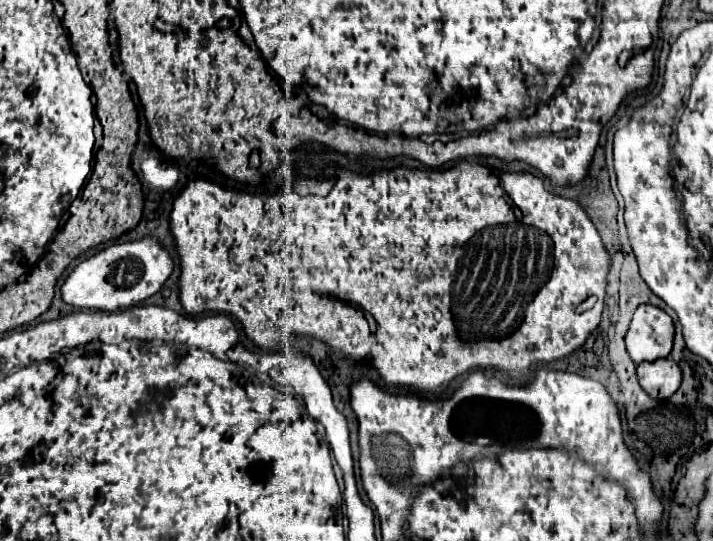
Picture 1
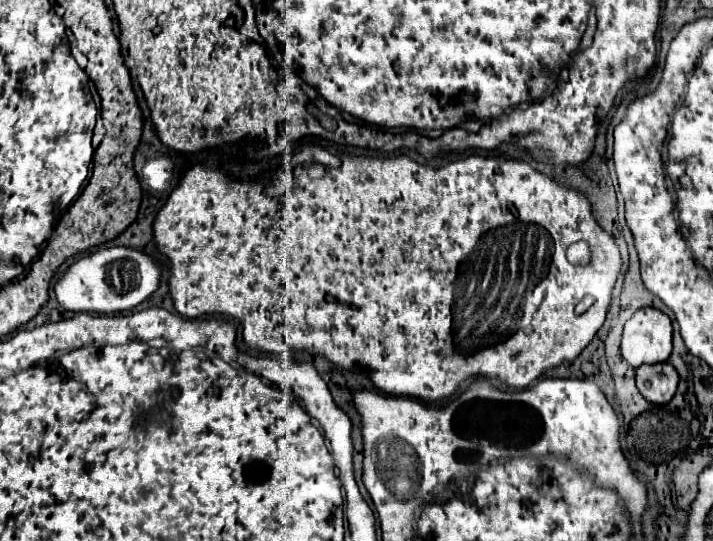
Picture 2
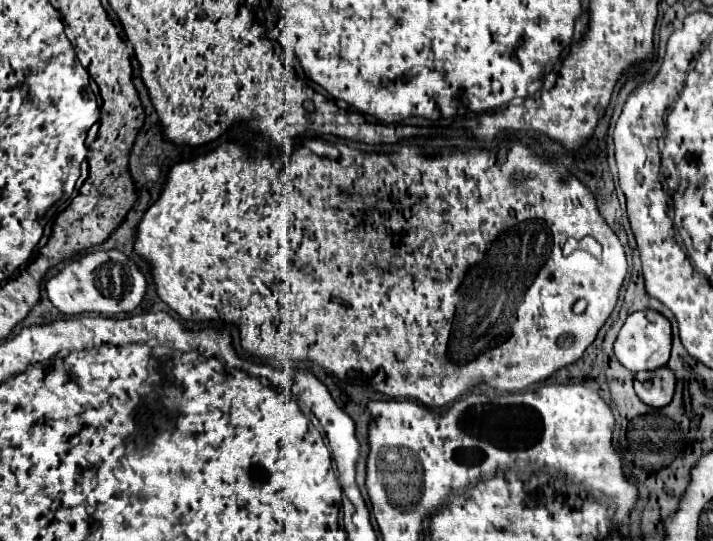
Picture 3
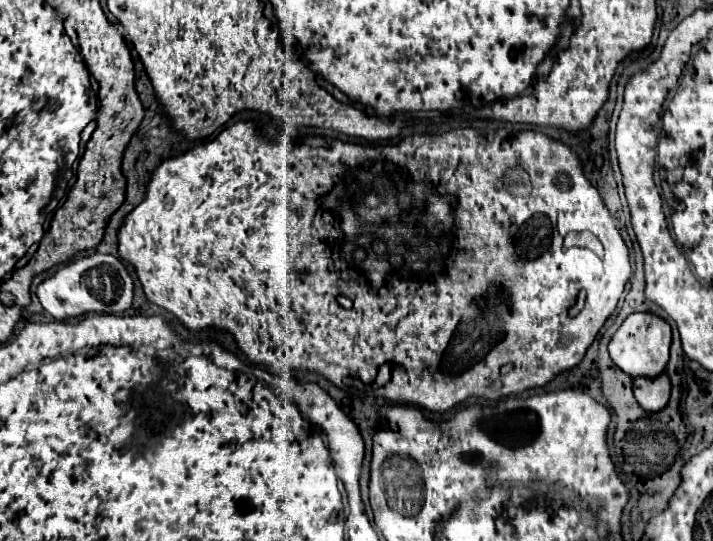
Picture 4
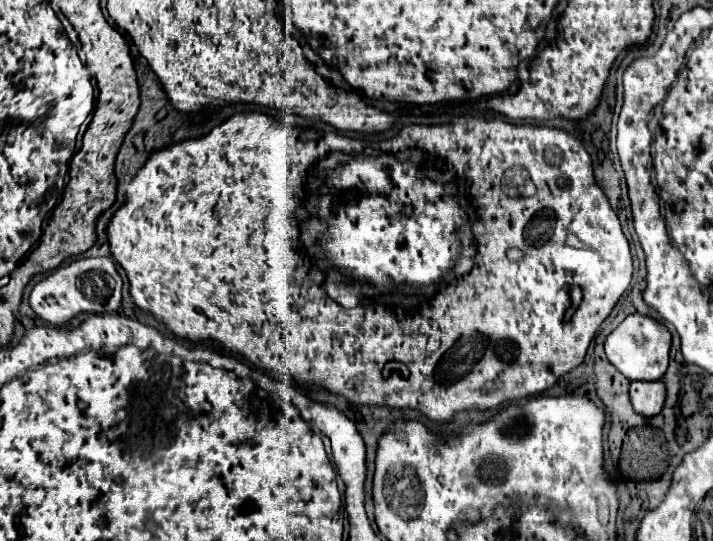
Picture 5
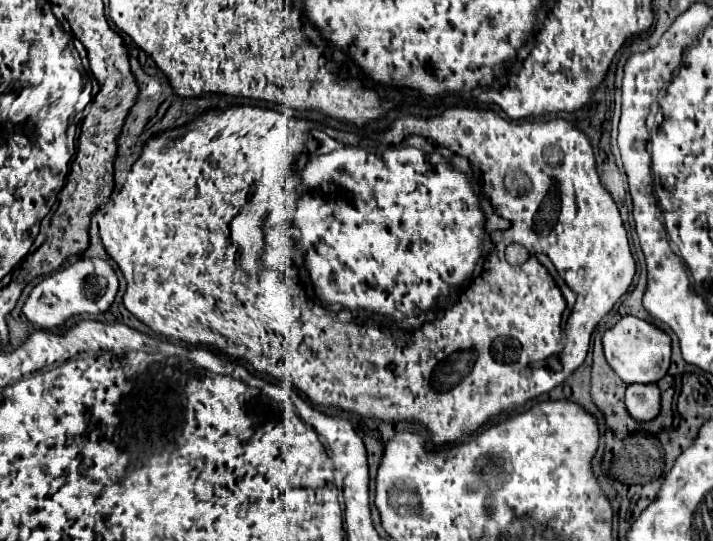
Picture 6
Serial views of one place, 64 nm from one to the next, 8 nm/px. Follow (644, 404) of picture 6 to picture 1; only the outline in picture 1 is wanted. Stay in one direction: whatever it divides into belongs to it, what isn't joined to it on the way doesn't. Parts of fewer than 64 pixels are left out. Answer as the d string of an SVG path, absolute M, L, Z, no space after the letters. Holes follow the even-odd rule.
M672 358L642 362L636 372L638 372L638 382L642 390L656 400L670 398L682 382L682 372Z

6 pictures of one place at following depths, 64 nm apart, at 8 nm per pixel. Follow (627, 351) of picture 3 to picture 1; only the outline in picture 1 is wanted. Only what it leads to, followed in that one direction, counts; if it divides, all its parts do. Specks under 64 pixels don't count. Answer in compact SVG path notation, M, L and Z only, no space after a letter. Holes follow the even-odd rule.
M642 304L634 312L626 332L626 352L634 364L666 358L672 350L672 318L652 304Z

